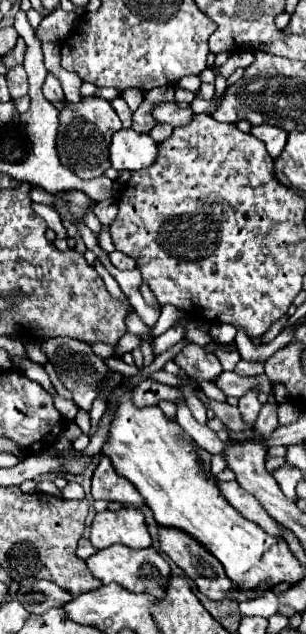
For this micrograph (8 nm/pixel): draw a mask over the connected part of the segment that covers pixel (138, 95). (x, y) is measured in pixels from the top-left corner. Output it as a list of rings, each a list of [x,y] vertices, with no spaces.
[[[129,89],[129,91],[125,91],[123,93],[123,97],[125,97],[125,101],[129,103],[129,107],[135,111],[139,105],[141,105],[141,101],[143,101],[143,91],[141,89]]]

